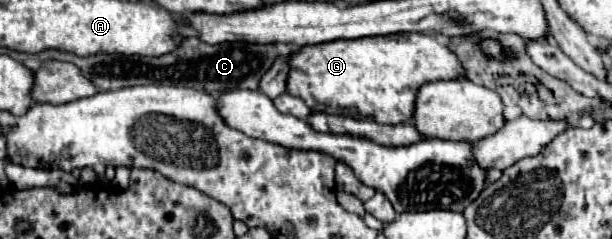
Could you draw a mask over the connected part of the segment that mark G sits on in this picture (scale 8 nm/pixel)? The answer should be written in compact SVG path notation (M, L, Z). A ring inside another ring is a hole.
M402 32L390 36L370 36L356 40L332 40L314 46L302 46L288 56L288 84L286 92L302 98L312 112L328 112L342 116L356 116L376 120L380 124L402 124L414 114L416 90L432 80L452 80L462 74L456 56L442 46L434 36L420 32Z

